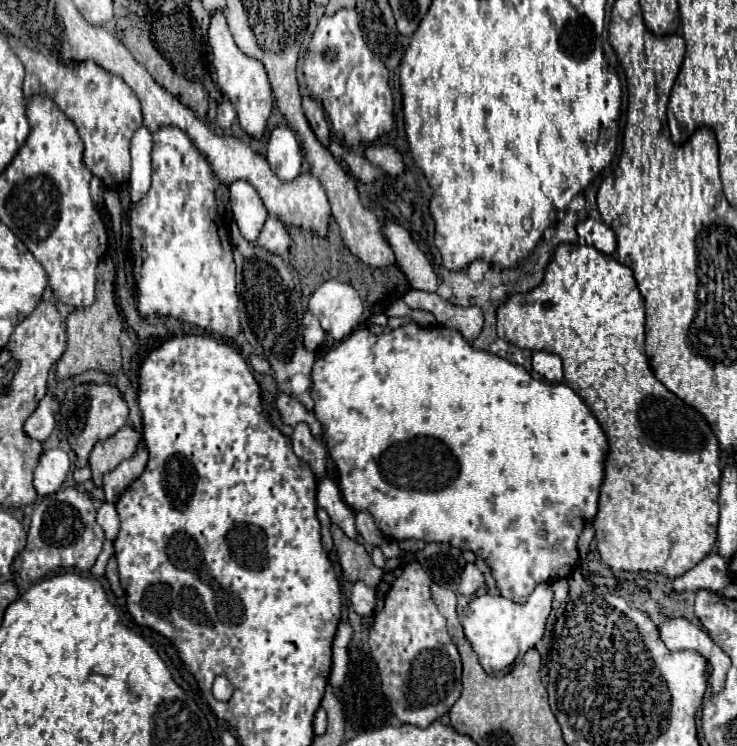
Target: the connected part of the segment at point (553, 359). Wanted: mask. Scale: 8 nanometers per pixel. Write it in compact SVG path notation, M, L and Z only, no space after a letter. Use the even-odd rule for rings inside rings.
M544 351L534 353L532 369L534 369L536 375L540 375L542 379L546 379L550 383L562 381L562 361L554 353L544 353Z

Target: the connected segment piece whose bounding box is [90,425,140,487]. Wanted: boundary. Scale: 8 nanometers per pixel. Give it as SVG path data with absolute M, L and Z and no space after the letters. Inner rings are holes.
M122 427L112 439L106 439L104 443L96 443L90 455L90 469L92 469L92 481L102 487L102 475L114 471L122 461L132 459L136 455L136 445L140 441L140 435L132 427Z

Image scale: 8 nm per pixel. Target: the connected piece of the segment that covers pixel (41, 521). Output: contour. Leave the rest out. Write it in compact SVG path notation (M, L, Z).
M66 487L36 505L28 529L28 547L16 557L14 567L18 575L30 583L46 577L56 569L88 571L96 563L102 543L104 531L96 523L96 507L92 499L74 487Z

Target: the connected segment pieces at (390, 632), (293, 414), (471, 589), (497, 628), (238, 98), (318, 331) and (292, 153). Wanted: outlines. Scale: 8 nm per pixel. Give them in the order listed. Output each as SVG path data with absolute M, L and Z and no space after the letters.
M418 561L404 563L396 571L384 573L380 585L376 587L378 603L376 603L376 609L372 613L372 621L368 627L370 653L378 665L382 691L390 701L390 709L400 719L400 723L412 723L418 727L428 727L436 719L444 717L450 711L450 707L458 701L460 689L462 689L460 655L446 631L446 619L436 609L430 585L432 585L432 579L426 575L426 571L422 569Z
M280 393L278 399L276 399L276 407L278 407L278 411L282 413L282 421L284 421L284 423L296 427L300 421L304 421L304 423L308 423L308 425L312 427L316 439L320 439L320 441L324 439L324 429L322 429L322 425L306 411L306 407L304 407L294 395Z
M468 563L464 573L460 575L460 585L458 585L458 591L462 595L474 595L480 587L486 585L486 579L484 575L478 571L478 567L474 563Z
M540 583L526 599L526 603L514 603L502 595L476 595L468 607L466 613L462 617L462 627L466 633L466 639L470 641L472 649L476 651L480 665L484 667L486 673L498 673L504 671L506 667L510 667L518 653L520 653L520 645L522 639L528 637L532 639L532 631L534 631L534 645L542 639L544 635L544 627L546 627L546 619L550 615L552 609L552 585L550 583Z
M220 13L212 15L210 29L208 29L208 43L212 47L212 63L214 63L216 73L218 73L220 91L234 105L242 129L252 139L262 139L264 133L266 133L266 125L268 125L268 119L270 119L270 113L272 113L272 101L274 101L272 99L272 87L270 87L270 81L268 81L264 65L260 61L244 55L236 47L234 39L232 39L232 33L228 29L226 17L220 15Z
M304 313L302 325L304 325L304 345L308 347L308 351L318 351L326 337L320 321L312 313Z
M276 127L268 137L266 159L282 181L294 181L302 167L302 149L288 127Z

